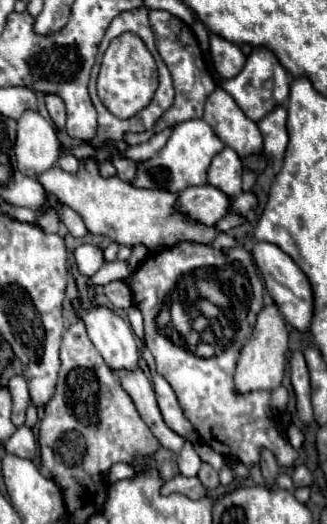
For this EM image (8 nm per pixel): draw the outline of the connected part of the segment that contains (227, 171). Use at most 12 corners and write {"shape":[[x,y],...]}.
{"shape":[[224,147],[208,183],[232,199],[242,191],[242,159]]}

